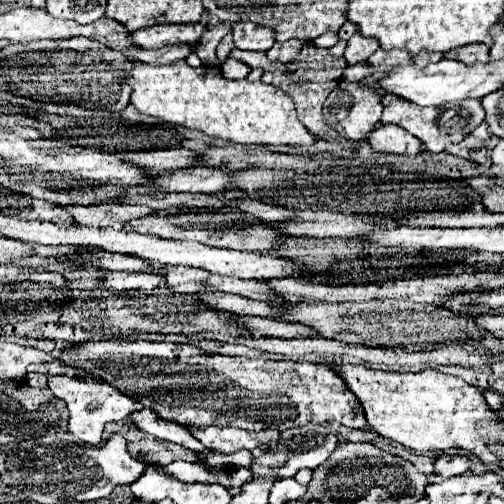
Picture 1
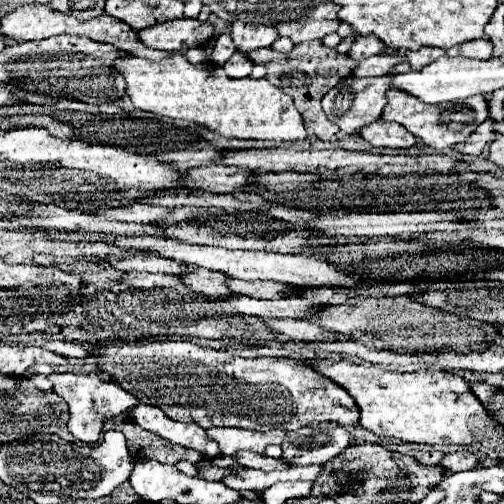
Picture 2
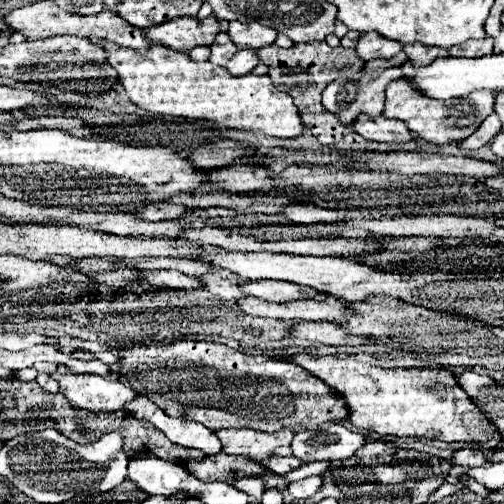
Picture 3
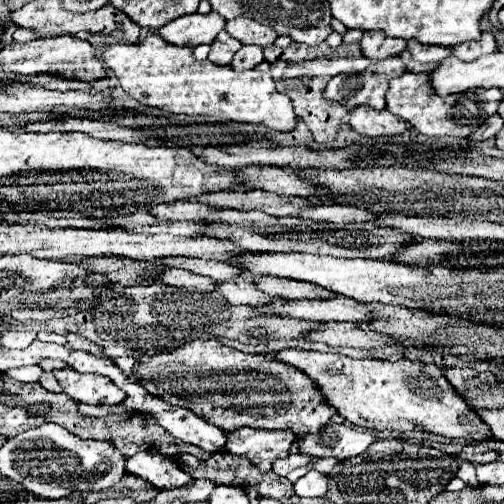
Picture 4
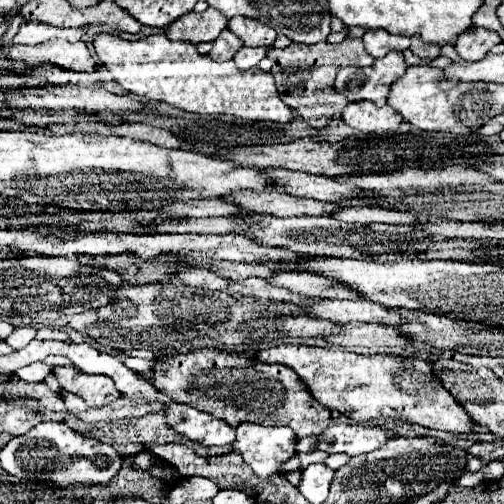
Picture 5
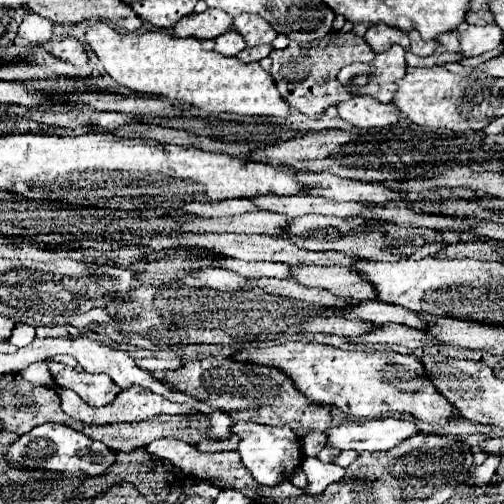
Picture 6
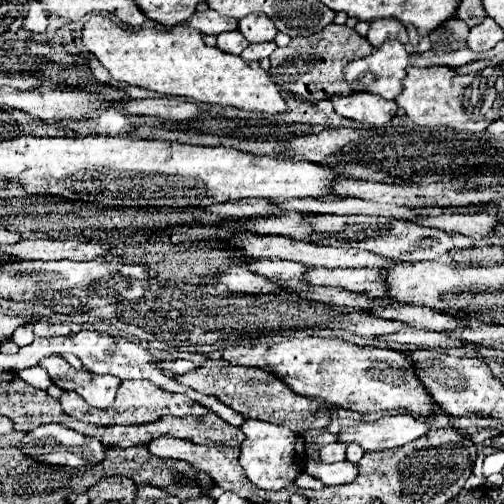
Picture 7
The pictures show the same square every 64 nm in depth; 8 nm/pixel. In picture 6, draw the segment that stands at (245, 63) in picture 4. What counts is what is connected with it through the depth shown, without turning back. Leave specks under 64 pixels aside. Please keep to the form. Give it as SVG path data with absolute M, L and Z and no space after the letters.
M264 44L264 46L254 46L254 48L244 48L244 50L238 54L238 58L240 58L242 62L258 62L258 60L266 58L270 52L272 52L272 46L270 46L270 44Z

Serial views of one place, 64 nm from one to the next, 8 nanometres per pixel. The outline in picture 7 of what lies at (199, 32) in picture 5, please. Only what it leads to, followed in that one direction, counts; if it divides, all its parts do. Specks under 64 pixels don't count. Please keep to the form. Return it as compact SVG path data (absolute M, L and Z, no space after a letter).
M214 10L206 12L196 12L186 20L186 26L200 30L202 34L222 34L222 32L232 32L238 28L238 20L232 20L228 16L220 16Z

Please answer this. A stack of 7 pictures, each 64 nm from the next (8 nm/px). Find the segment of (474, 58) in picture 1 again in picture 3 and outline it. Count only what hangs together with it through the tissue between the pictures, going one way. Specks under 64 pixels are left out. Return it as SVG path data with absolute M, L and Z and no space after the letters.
M490 36L482 40L468 40L462 46L454 46L450 50L450 56L466 56L466 58L478 58L484 54L492 54L494 50L494 40Z

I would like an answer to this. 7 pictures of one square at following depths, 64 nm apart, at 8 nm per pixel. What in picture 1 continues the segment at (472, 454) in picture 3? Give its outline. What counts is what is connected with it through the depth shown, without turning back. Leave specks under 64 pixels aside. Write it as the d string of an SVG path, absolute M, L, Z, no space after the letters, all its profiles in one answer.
M454 454L454 456L438 456L436 464L434 464L434 472L442 478L450 478L450 476L458 476L468 472L470 468L470 458L464 454Z

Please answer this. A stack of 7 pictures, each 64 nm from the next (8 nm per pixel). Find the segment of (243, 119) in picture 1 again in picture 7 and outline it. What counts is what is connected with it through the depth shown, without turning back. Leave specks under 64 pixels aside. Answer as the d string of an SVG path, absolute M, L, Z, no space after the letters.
M92 14L82 28L82 42L118 82L148 88L164 96L194 98L194 102L200 104L236 106L270 114L286 110L278 86L258 62L246 64L240 56L222 52L216 46L206 46L202 34L188 26L180 24L172 30L126 30L104 14Z

